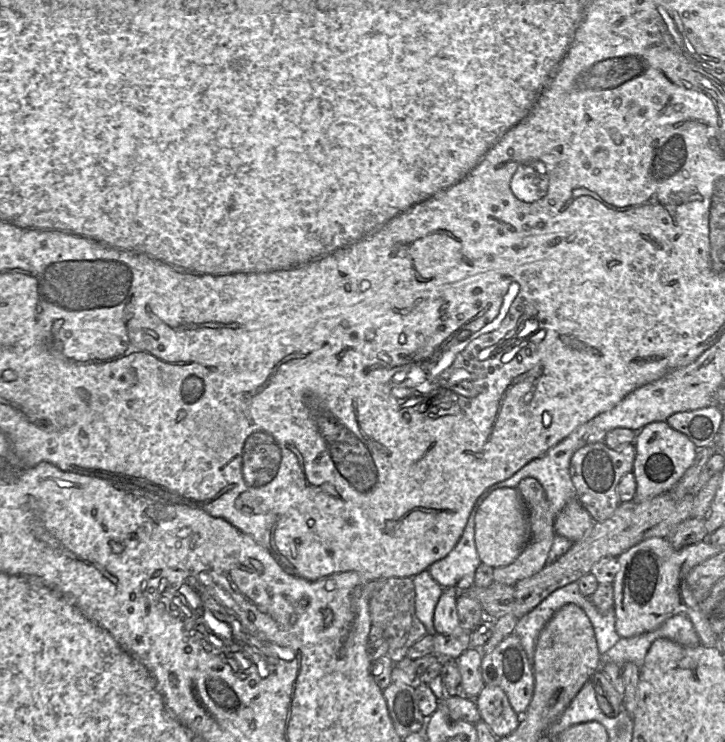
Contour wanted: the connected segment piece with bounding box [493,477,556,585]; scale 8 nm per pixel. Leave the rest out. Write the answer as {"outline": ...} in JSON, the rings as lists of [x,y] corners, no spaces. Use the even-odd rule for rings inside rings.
{"outline":[[[532,477],[523,478],[517,487],[528,512],[530,538],[521,554],[507,566],[494,568],[494,582],[512,585],[520,580],[531,577],[541,571],[547,564],[547,558],[555,537],[555,517],[550,509],[546,493],[539,481]]]}

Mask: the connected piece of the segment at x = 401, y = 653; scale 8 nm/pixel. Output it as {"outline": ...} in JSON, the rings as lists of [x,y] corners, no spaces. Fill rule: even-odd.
{"outline":[[[390,577],[367,581],[378,581],[377,589],[371,594],[369,601],[371,622],[385,631],[388,641],[387,655],[394,663],[398,663],[406,657],[408,649],[427,634],[425,626],[415,613],[413,579],[411,577]]]}

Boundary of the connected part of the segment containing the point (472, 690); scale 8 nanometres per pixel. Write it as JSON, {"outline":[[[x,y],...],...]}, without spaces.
{"outline":[[[470,647],[455,660],[461,675],[461,689],[470,699],[475,699],[485,686],[481,673],[482,656],[479,649]]]}

